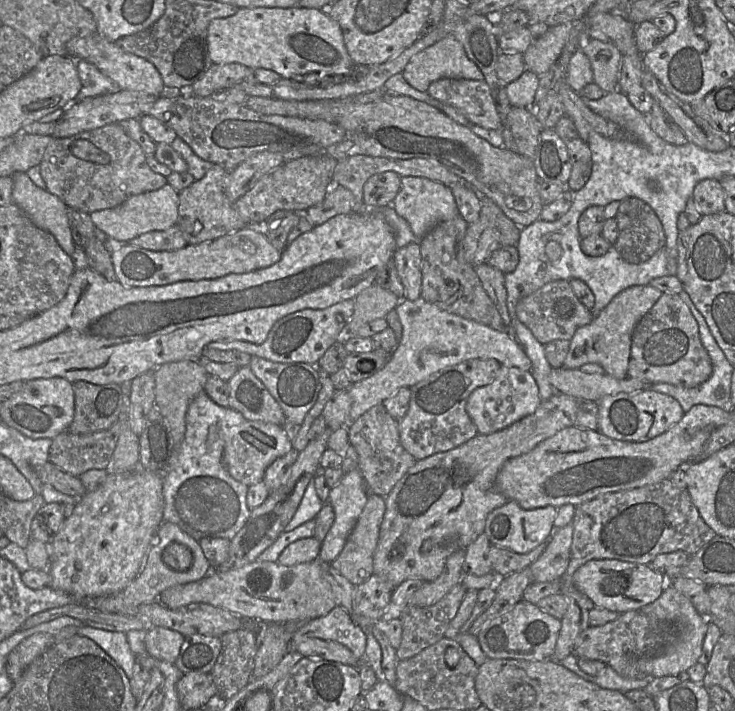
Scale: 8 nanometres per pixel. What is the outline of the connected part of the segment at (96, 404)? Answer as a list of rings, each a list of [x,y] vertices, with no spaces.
[[[84,381],[72,384],[75,414],[68,431],[90,434],[109,430],[123,411],[124,397],[117,384],[95,385]]]

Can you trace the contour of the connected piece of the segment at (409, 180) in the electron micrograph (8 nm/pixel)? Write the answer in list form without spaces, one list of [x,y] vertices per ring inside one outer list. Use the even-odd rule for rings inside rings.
[[[401,177],[400,190],[391,205],[400,216],[408,221],[413,233],[420,239],[440,222],[459,215],[451,188],[426,177]]]

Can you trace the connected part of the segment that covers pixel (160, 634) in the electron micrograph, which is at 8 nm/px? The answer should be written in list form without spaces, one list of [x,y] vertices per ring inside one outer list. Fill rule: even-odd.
[[[155,626],[147,631],[145,647],[154,658],[170,663],[177,660],[185,636],[178,631]]]

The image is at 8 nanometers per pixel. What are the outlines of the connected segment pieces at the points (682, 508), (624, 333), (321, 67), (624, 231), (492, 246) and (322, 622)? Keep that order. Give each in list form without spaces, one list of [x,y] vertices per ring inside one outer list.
[[[670,478],[638,488],[605,493],[575,507],[571,522],[570,561],[559,579],[560,592],[568,601],[568,609],[561,619],[561,629],[551,658],[555,661],[574,654],[575,641],[589,627],[589,613],[595,607],[593,601],[573,583],[574,573],[583,564],[592,559],[617,559],[650,565],[659,554],[683,551],[693,555],[717,536],[701,517],[687,489],[675,487]]]
[[[634,285],[618,293],[592,321],[580,327],[572,339],[563,363],[567,369],[578,369],[587,363],[597,363],[605,373],[617,378],[628,377],[632,335],[641,318],[652,308],[663,292],[648,285]]]
[[[298,5],[289,8],[268,8],[268,7],[256,7],[256,8],[239,8],[238,11],[226,18],[217,18],[210,22],[207,33],[207,44],[209,56],[213,64],[230,64],[239,63],[243,64],[251,69],[263,68],[269,69],[278,73],[282,79],[295,78],[295,79],[308,79],[309,81],[321,80],[321,76],[330,75],[347,75],[351,68],[354,66],[352,59],[350,58],[343,39],[342,29],[337,21],[331,18],[326,10],[320,10],[316,8],[304,8]]]
[[[628,197],[620,201],[615,219],[618,237],[613,247],[628,263],[640,265],[666,247],[663,225],[643,200]]]
[[[481,196],[478,220],[468,225],[463,241],[464,257],[474,267],[504,246],[516,246],[521,227],[509,219],[490,198]]]
[[[335,606],[326,616],[307,621],[296,631],[296,635],[303,638],[340,643],[362,661],[366,651],[366,634],[367,632],[359,627],[350,614],[340,606]]]

